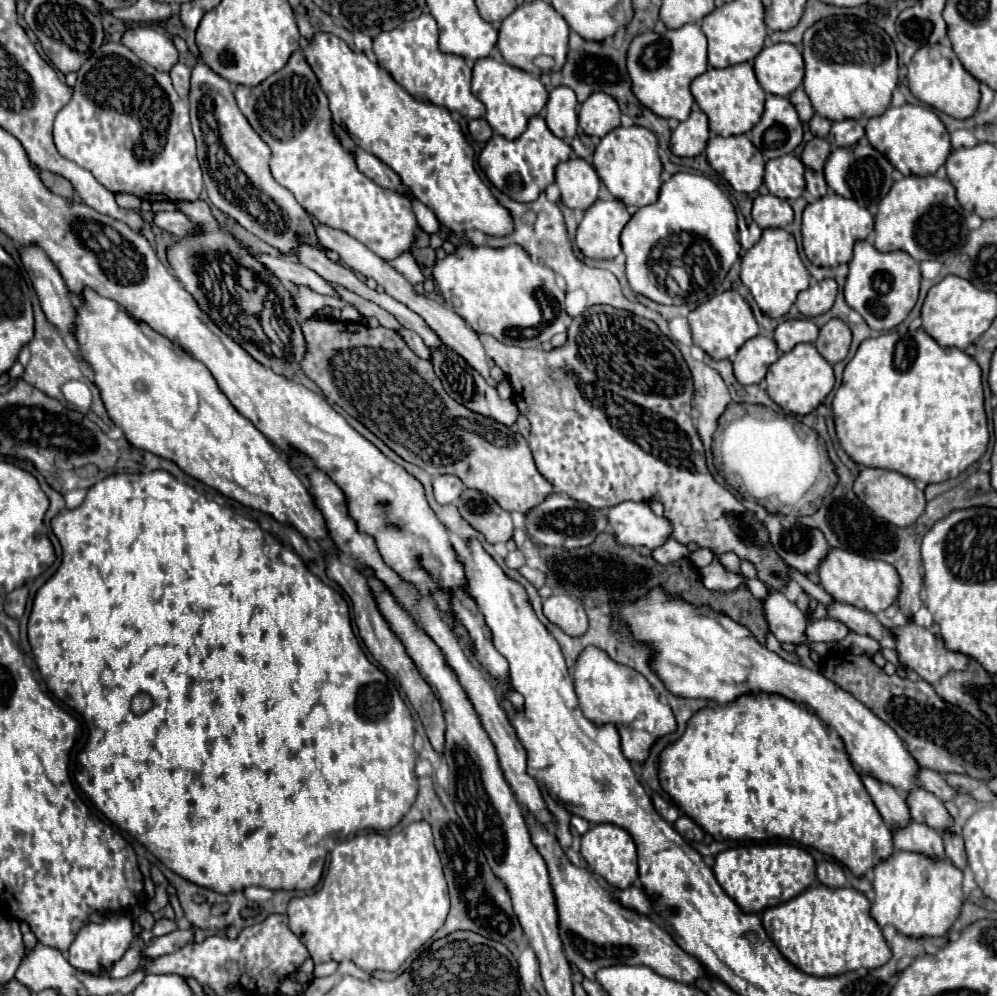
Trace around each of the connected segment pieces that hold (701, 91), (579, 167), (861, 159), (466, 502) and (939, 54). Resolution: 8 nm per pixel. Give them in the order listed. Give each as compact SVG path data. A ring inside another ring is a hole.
M736 64L728 68L708 68L702 76L694 78L692 82L692 96L700 110L710 120L710 132L718 136L736 136L736 134L748 134L764 114L764 100L766 94L760 88L752 66L750 64Z
M578 156L556 166L556 184L560 188L562 202L572 210L586 210L598 200L600 178L596 170Z
M866 140L858 142L854 146L848 146L848 148L832 150L832 154L830 154L830 158L826 160L826 166L824 166L824 176L826 176L828 186L838 196L856 200L864 208L868 208L870 204L872 206L878 204L888 194L890 186L894 184L892 172L894 172L894 168L886 160L886 156L876 152L876 148L872 148Z
M466 488L458 498L456 506L460 510L460 516L468 524L472 524L472 528L484 534L486 542L496 544L496 542L508 542L512 538L514 526L510 514L502 510L490 496Z
M942 44L922 46L908 64L908 88L922 102L952 118L970 118L980 104L980 82L960 64L954 50Z

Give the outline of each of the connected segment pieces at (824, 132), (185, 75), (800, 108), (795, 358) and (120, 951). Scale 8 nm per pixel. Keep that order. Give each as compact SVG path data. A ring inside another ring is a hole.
M816 114L816 116L810 120L810 130L812 130L812 134L818 136L818 138L828 138L830 128L832 128L832 122L826 120L824 116L818 116L818 114Z
M174 64L170 70L170 78L174 84L174 90L186 100L188 90L190 90L190 68L186 64Z
M800 86L796 92L792 92L790 102L794 104L794 108L796 108L796 112L798 112L798 116L800 116L800 120L802 120L802 122L808 122L808 120L810 120L810 118L816 114L802 86Z
M798 344L794 346L790 352L782 354L772 368L766 374L766 392L768 396L786 412L790 414L810 414L812 410L816 410L822 400L830 394L830 390L834 388L834 372L832 372L832 364L828 364L822 354L816 350L814 344Z
M108 914L102 924L92 924L90 922L78 932L76 940L70 946L68 962L80 972L102 976L104 968L108 968L108 964L114 964L116 960L120 960L120 956L124 956L124 952L130 948L132 938L134 938L132 918L126 916L126 914Z

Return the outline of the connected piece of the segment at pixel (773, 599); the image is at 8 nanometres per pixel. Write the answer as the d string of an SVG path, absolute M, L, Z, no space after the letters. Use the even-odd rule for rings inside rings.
M768 590L766 598L762 600L762 608L768 628L778 638L778 642L794 642L794 644L806 642L804 636L806 618L798 610L798 606L790 602L782 592Z

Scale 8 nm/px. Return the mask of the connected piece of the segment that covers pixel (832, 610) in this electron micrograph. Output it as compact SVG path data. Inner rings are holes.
M832 600L830 604L826 604L826 612L828 612L828 618L846 624L850 630L854 630L858 634L868 634L868 636L872 636L876 640L888 638L886 626L880 624L874 616L870 616L868 612L864 612L864 610L856 608L856 606Z

